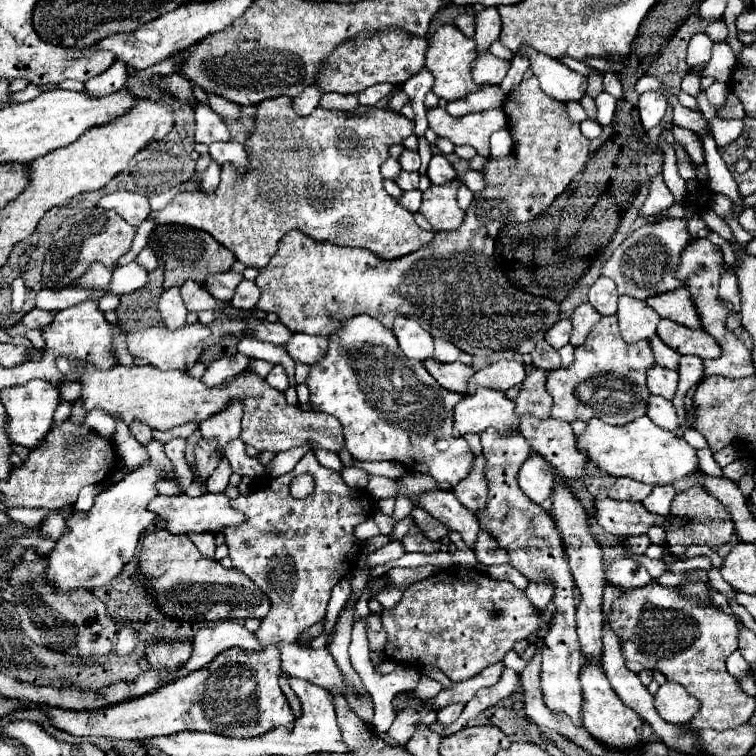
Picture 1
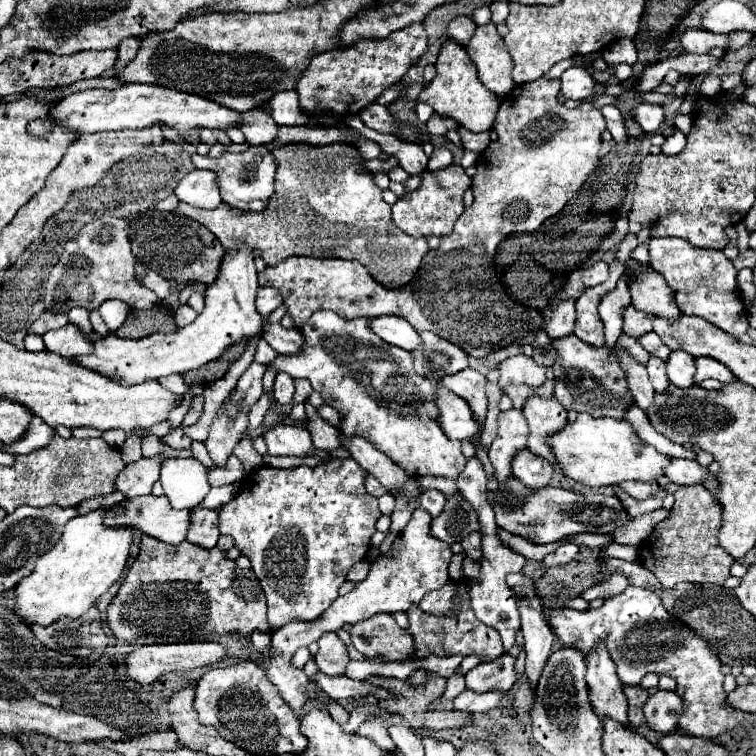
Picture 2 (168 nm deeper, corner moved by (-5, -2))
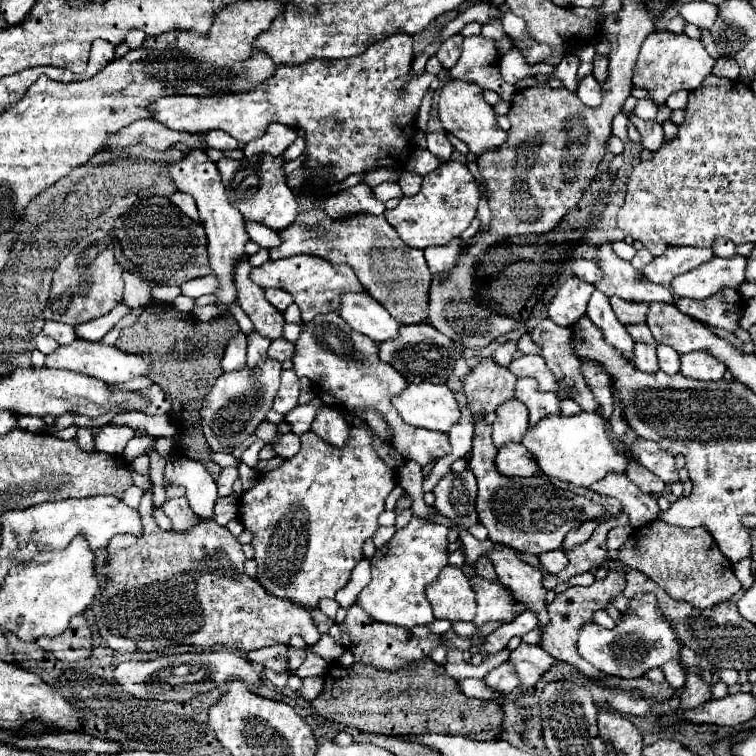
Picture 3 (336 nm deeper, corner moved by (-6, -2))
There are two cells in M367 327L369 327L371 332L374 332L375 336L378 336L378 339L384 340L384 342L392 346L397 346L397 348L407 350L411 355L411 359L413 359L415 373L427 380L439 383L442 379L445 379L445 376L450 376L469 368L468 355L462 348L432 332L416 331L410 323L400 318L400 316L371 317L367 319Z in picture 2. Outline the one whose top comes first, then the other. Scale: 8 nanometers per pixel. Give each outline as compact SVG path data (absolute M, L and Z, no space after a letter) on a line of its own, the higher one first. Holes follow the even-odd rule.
M385 315L367 319L367 327L387 344L412 352L421 345L419 332L400 316Z
M419 332L421 345L410 352L415 373L439 383L450 376L469 368L468 355L462 348L444 340L432 332Z

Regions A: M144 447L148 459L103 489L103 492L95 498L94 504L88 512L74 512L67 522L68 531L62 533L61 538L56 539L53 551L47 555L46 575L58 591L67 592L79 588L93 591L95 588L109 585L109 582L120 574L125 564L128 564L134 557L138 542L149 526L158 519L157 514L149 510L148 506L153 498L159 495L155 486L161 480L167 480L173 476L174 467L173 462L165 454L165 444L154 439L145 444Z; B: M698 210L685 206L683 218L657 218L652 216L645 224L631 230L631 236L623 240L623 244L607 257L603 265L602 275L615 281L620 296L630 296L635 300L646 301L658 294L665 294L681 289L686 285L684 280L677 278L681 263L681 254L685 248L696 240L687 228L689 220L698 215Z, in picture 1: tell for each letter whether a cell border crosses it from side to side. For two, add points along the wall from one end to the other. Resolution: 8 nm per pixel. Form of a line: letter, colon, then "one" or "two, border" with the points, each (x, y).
A: one
B: one

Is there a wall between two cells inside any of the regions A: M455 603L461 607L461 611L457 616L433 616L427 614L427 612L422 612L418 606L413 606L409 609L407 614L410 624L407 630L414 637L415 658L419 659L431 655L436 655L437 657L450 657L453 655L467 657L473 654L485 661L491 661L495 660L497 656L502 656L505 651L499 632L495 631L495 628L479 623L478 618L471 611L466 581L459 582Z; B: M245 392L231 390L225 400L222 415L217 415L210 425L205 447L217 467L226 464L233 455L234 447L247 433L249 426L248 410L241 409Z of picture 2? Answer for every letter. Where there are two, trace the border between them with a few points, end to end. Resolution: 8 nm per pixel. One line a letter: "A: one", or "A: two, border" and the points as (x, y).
A: one
B: one

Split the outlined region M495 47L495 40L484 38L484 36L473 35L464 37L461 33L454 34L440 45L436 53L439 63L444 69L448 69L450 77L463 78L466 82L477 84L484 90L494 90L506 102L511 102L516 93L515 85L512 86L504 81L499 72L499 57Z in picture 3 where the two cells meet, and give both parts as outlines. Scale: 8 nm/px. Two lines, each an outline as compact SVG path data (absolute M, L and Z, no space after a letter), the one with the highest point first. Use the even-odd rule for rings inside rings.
M461 33L454 34L440 45L439 51L436 53L439 63L444 69L450 70L459 61L462 54L462 45L464 36Z
M484 36L464 37L459 61L449 71L450 77L463 78L484 90L494 90L506 102L511 102L516 93L515 85L504 81L499 72L499 57L495 40Z

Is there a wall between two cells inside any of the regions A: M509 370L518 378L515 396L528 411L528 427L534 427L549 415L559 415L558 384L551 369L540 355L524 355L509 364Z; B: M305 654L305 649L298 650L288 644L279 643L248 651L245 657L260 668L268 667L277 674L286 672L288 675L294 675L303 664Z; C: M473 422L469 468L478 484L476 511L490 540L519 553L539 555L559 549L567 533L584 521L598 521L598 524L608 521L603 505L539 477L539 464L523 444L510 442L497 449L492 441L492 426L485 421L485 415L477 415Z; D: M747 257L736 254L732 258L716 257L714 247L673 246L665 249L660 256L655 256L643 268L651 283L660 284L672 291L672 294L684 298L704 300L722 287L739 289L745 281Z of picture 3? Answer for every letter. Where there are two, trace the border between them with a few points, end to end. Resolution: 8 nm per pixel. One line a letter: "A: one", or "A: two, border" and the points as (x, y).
A: two, border (518, 379), (530, 376), (542, 389), (555, 391)
B: two, border (288, 645), (287, 665), (294, 672)
C: two, border (498, 449), (495, 452), (494, 464), (495, 468), (503, 474), (523, 477), (538, 475)
D: two, border (716, 257), (677, 275), (671, 281), (672, 290)

